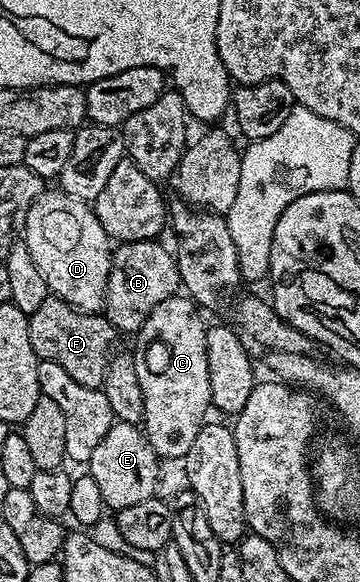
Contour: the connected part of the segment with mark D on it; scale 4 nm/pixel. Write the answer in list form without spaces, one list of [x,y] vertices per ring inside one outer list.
[[[45,190],[41,196],[37,196],[32,209],[28,211],[28,221],[22,229],[22,242],[30,250],[38,270],[42,270],[49,293],[84,312],[99,313],[105,307],[114,244],[106,230],[102,230],[102,222],[98,222],[95,207],[89,201],[79,200],[59,190]]]

